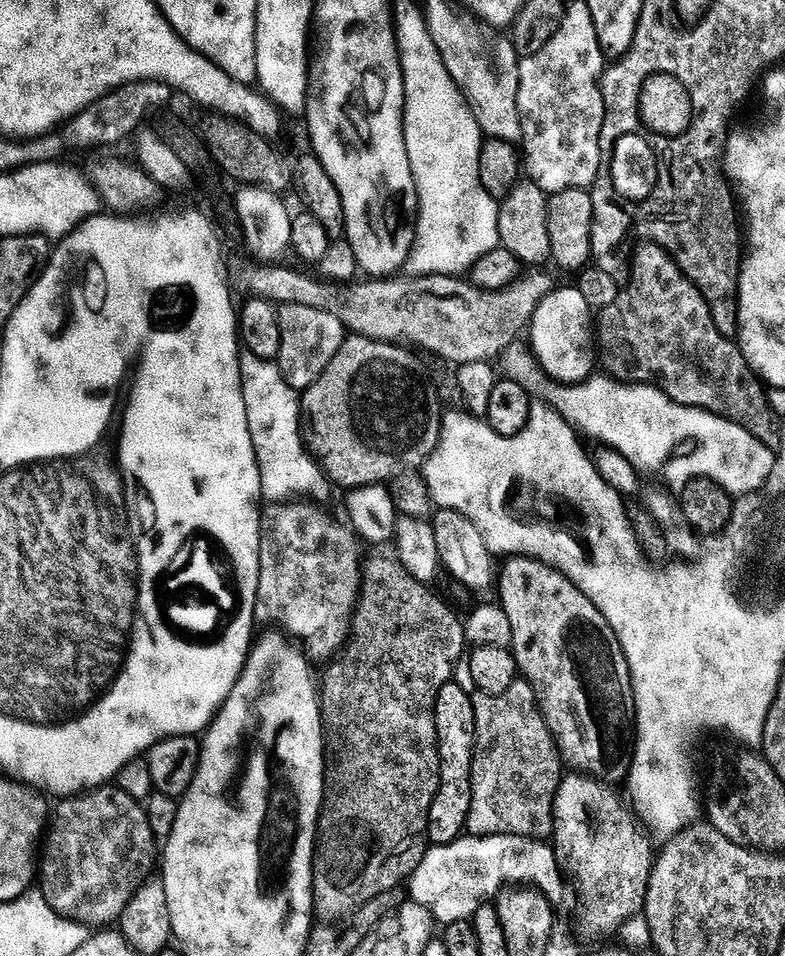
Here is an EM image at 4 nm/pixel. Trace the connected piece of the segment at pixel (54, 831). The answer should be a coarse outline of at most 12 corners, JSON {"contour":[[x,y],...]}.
{"contour":[[112,787],[61,799],[40,892],[61,921],[115,925],[158,860]]}

